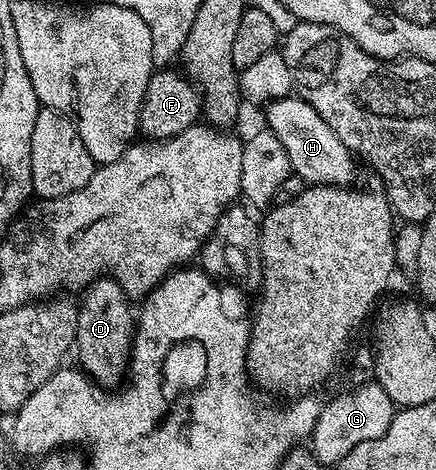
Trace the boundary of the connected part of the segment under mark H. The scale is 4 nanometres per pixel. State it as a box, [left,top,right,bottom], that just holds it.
[266,94,352,186]

